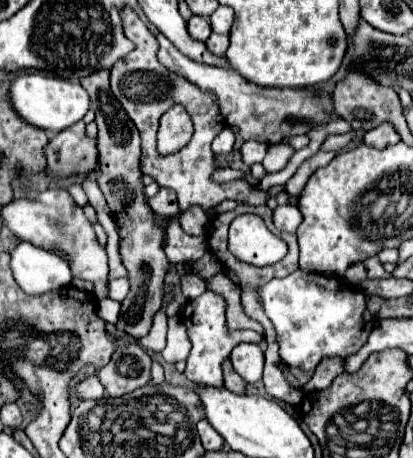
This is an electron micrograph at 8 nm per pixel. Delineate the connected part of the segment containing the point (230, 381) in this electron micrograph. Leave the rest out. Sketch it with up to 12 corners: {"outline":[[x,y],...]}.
{"outline":[[224,360],[224,388],[242,394],[246,382]]}

